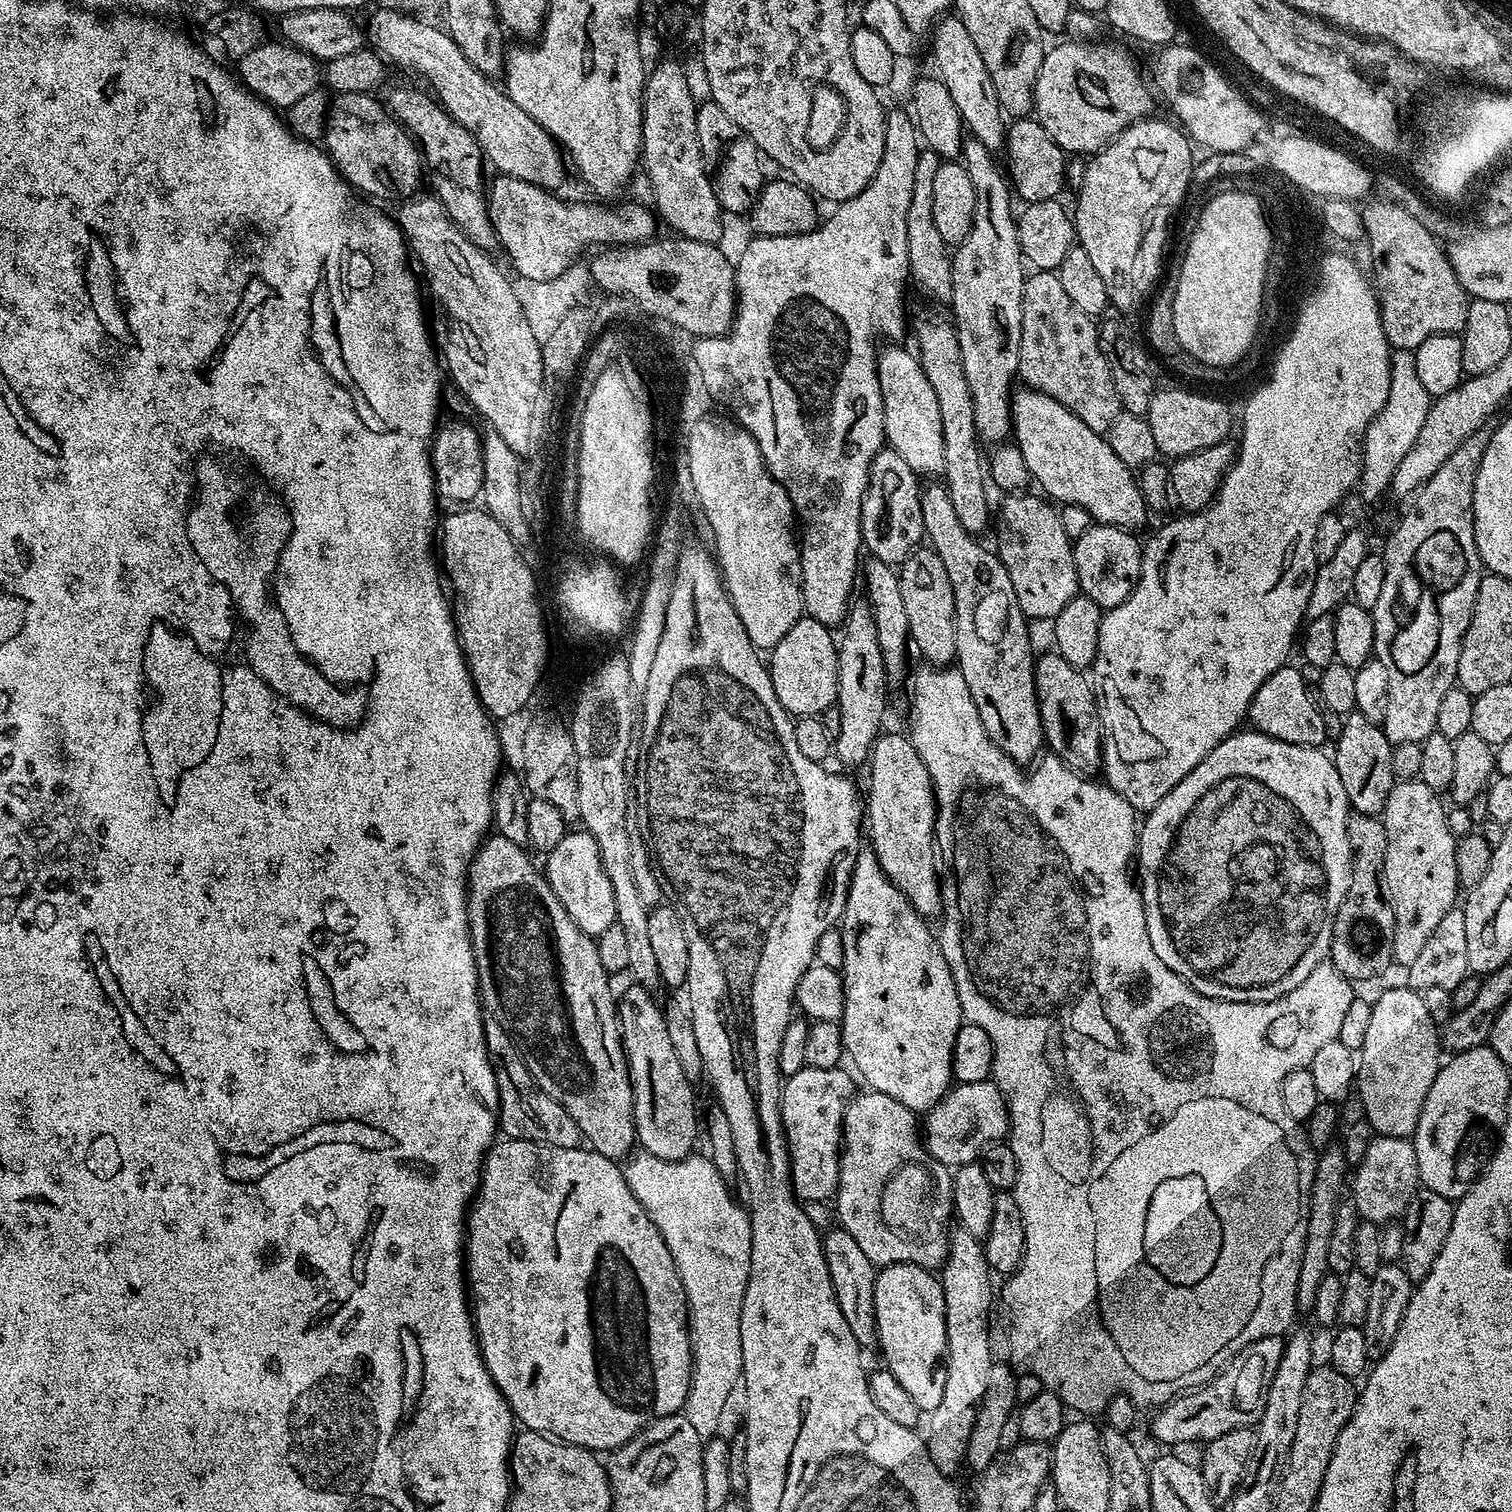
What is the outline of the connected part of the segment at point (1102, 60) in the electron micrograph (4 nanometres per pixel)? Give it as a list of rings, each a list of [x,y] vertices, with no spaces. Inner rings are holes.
[[[1075,38],[1065,41],[1057,48],[1049,47],[1042,58],[1034,86],[1034,119],[1065,154],[1095,154],[1119,132],[1153,115],[1154,92],[1124,51]]]

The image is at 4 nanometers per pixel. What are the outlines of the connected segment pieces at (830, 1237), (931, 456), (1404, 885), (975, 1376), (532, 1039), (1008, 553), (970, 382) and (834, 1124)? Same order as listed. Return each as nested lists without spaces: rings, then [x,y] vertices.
[[[836,1226],[823,1233],[824,1257],[830,1270],[830,1282],[834,1286],[834,1298],[838,1302],[838,1310],[842,1310],[842,1318],[846,1318],[846,1326],[860,1343],[861,1349],[875,1349],[876,1315],[874,1314],[874,1282],[876,1281],[877,1265],[866,1258],[866,1253],[858,1247],[858,1242],[844,1228]]]
[[[888,346],[876,357],[878,386],[882,394],[882,414],[884,415],[884,439],[887,447],[914,470],[917,477],[936,478],[943,470],[942,415],[938,397],[923,373],[919,359],[900,346]]]
[[[1419,778],[1393,783],[1390,798],[1382,819],[1386,826],[1386,858],[1382,891],[1394,914],[1393,961],[1407,966],[1418,958],[1430,934],[1438,922],[1452,908],[1457,907],[1456,892],[1461,891],[1458,882],[1458,866],[1454,866],[1454,850],[1457,837],[1448,825],[1446,804],[1426,782]]]
[[[957,1227],[951,1233],[948,1241],[948,1259],[942,1265],[942,1283],[944,1285],[944,1297],[946,1298],[946,1346],[947,1353],[944,1358],[946,1370],[946,1387],[942,1393],[942,1402],[934,1406],[934,1410],[927,1417],[928,1432],[926,1431],[926,1443],[928,1453],[938,1466],[938,1470],[945,1474],[953,1474],[965,1463],[967,1443],[970,1442],[970,1434],[974,1427],[978,1410],[982,1406],[983,1394],[986,1392],[986,1382],[989,1381],[989,1373],[994,1357],[994,1336],[988,1333],[988,1319],[994,1316],[994,1288],[992,1292],[992,1279],[994,1273],[986,1262],[986,1254],[981,1237],[970,1234],[965,1228]]]
[[[492,834],[485,839],[484,843],[476,850],[475,856],[468,863],[468,879],[466,891],[468,894],[468,937],[472,943],[472,953],[476,963],[476,980],[480,983],[480,998],[487,1015],[506,1030],[506,1034],[512,1038],[520,1051],[520,1057],[526,1062],[534,1082],[550,1098],[554,1098],[578,1122],[578,1130],[581,1137],[586,1141],[587,1147],[593,1152],[602,1154],[606,1158],[620,1162],[633,1151],[637,1143],[636,1127],[634,1126],[634,1106],[632,1105],[632,1083],[628,1073],[628,1059],[624,1053],[624,1044],[620,1040],[620,1018],[618,1015],[618,1000],[612,996],[612,984],[610,974],[602,966],[602,958],[598,958],[596,941],[593,937],[586,935],[566,914],[566,906],[558,902],[558,894],[550,890],[550,882],[546,879],[543,871],[535,864],[530,857],[524,853],[525,849],[519,844],[510,842],[510,838],[499,834]]]
[[[1024,498],[1005,499],[1008,501],[1000,508],[1000,524],[1004,529],[1000,532],[998,555],[1006,566],[1006,574],[1010,574],[1010,582],[1014,582],[1014,594],[1018,594],[1018,606],[1022,606],[1022,614],[1032,622],[1051,621],[1062,610],[1062,606],[1066,606],[1066,602],[1078,594],[1080,583],[1074,566],[1073,541],[1069,540],[1066,530],[1062,530],[1057,509],[1047,499],[1020,499]]]
[[[974,138],[965,139],[964,148],[960,151],[960,160],[963,163],[966,174],[970,174],[970,183],[974,186],[974,198],[976,205],[974,206],[974,222],[970,234],[955,249],[952,257],[952,298],[950,307],[952,307],[951,319],[954,321],[956,336],[958,340],[958,349],[961,351],[962,370],[965,371],[966,384],[969,386],[970,398],[973,399],[974,408],[974,426],[981,441],[992,440],[991,442],[1000,442],[1005,439],[1004,435],[1012,432],[1012,397],[1014,395],[1014,387],[1012,383],[1018,380],[1018,358],[1020,357],[1020,347],[1022,346],[1022,294],[1024,293],[1024,281],[1026,279],[1025,261],[1020,254],[1020,243],[1018,242],[1018,234],[1016,233],[1017,217],[1012,216],[1012,200],[1013,193],[1010,191],[1009,181],[1006,179],[1005,173],[998,165],[992,161],[993,153],[986,146],[982,146],[982,142],[978,142]]]
[[[803,1067],[787,1077],[780,1089],[780,1121],[788,1140],[792,1163],[792,1188],[801,1201],[831,1201],[840,1185],[840,1150],[844,1138],[844,1115],[857,1091],[847,1067]]]

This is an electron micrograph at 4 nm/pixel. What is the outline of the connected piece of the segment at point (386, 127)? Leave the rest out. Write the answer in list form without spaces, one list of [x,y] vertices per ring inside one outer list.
[[[366,92],[337,95],[328,110],[322,147],[333,166],[357,193],[365,192],[368,196],[396,201],[415,197],[421,191],[420,180],[422,184],[420,149],[412,135],[393,120],[387,107],[374,97]]]

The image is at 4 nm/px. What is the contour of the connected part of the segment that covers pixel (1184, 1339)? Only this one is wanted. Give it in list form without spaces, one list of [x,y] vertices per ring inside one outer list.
[[[955,666],[923,667],[918,669],[917,672],[915,669],[910,676],[910,681],[912,680],[912,709],[908,712],[909,729],[907,728],[907,731],[910,733],[913,746],[918,750],[918,754],[930,774],[932,795],[936,798],[936,850],[944,912],[948,914],[950,912],[968,912],[968,932],[966,929],[960,928],[960,924],[956,920],[945,922],[944,936],[942,935],[939,939],[940,949],[950,966],[950,974],[954,974],[954,982],[958,990],[958,1002],[964,1011],[965,1021],[974,1026],[982,1026],[982,1030],[986,1030],[986,1034],[990,1034],[990,1040],[994,1046],[991,1079],[1000,1087],[1005,1100],[1008,1101],[1010,1127],[1006,1143],[1014,1150],[1014,1158],[1018,1158],[1018,1178],[1016,1179],[1014,1195],[1018,1202],[1018,1210],[1022,1210],[1022,1222],[1026,1230],[1026,1246],[1024,1247],[1022,1262],[1018,1266],[1018,1270],[1003,1281],[1004,1289],[1001,1292],[999,1289],[998,1292],[998,1320],[1000,1316],[998,1348],[999,1351],[1000,1348],[1004,1351],[1005,1357],[1003,1359],[1013,1369],[1023,1370],[1037,1376],[1044,1383],[1045,1389],[1058,1396],[1065,1409],[1072,1411],[1073,1408],[1076,1414],[1103,1413],[1106,1405],[1119,1395],[1128,1396],[1137,1406],[1166,1404],[1185,1390],[1195,1390],[1200,1385],[1213,1380],[1216,1373],[1221,1371],[1233,1356],[1238,1355],[1246,1346],[1250,1346],[1250,1342],[1267,1336],[1279,1336],[1287,1333],[1293,1327],[1293,1325],[1291,1326],[1292,1319],[1298,1316],[1296,1307],[1298,1270],[1306,1242],[1310,1186],[1314,1182],[1317,1153],[1314,1151],[1312,1143],[1309,1142],[1307,1131],[1302,1127],[1301,1121],[1290,1118],[1290,1114],[1286,1114],[1286,1106],[1282,1103],[1282,1078],[1286,1078],[1286,1074],[1290,1074],[1290,1070],[1306,1068],[1310,1062],[1314,1062],[1314,1053],[1325,1042],[1338,1040],[1344,1010],[1358,996],[1358,992],[1352,989],[1355,988],[1353,981],[1345,980],[1343,976],[1337,973],[1335,968],[1321,966],[1310,970],[1306,982],[1298,982],[1298,986],[1294,986],[1294,990],[1290,990],[1290,994],[1286,994],[1274,1002],[1230,1002],[1229,1000],[1219,1000],[1198,994],[1198,990],[1194,990],[1181,976],[1174,974],[1174,970],[1170,970],[1170,966],[1166,966],[1166,962],[1162,962],[1162,958],[1158,958],[1158,954],[1154,954],[1150,946],[1150,934],[1146,930],[1144,897],[1141,889],[1134,883],[1133,877],[1132,880],[1128,877],[1128,860],[1124,857],[1130,855],[1131,852],[1133,855],[1138,848],[1137,809],[1132,808],[1130,802],[1126,802],[1126,798],[1122,798],[1112,791],[1107,783],[1095,784],[1097,782],[1095,779],[1081,776],[1073,768],[1068,768],[1057,756],[1045,755],[1035,767],[1028,770],[1033,770],[1033,772],[1025,771],[1021,765],[1015,764],[1002,749],[994,746],[994,742],[986,734],[986,730],[982,726],[982,718],[978,718],[978,706],[974,706],[974,698],[970,698],[966,678],[962,678],[959,668]]]

